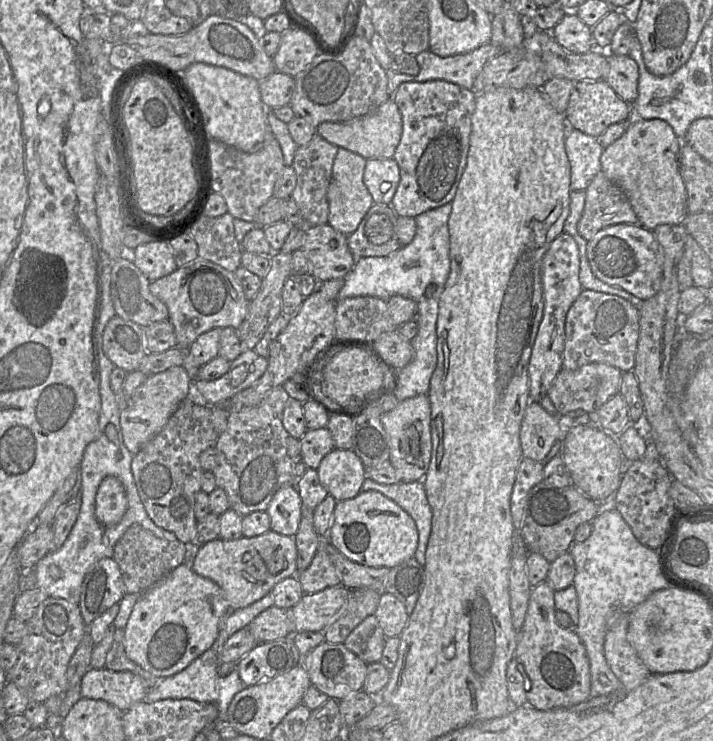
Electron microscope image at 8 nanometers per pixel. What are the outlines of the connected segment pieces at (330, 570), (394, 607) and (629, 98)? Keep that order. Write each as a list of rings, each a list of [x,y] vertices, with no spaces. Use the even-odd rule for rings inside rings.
[[[327,536],[320,539],[318,550],[310,566],[304,571],[297,571],[295,575],[304,594],[314,594],[341,585],[341,578],[326,552],[326,545]]]
[[[381,593],[379,605],[375,612],[386,638],[399,637],[409,620],[404,604],[393,594]]]
[[[609,53],[609,71],[605,81],[614,92],[627,103],[633,103],[638,96],[639,70],[637,63],[628,55]]]

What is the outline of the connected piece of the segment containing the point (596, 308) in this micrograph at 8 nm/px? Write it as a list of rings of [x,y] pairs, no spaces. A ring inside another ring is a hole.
[[[583,289],[566,315],[562,369],[574,371],[586,364],[604,363],[619,369],[622,373],[633,371],[639,336],[638,306],[616,295]]]

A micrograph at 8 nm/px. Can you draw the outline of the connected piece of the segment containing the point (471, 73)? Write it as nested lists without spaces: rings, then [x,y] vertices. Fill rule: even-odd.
[[[491,42],[465,54],[440,57],[429,49],[417,54],[419,72],[416,75],[402,74],[391,69],[388,76],[388,93],[390,98],[403,82],[426,82],[444,80],[463,88],[473,90],[474,82],[488,60],[500,53],[502,49]]]

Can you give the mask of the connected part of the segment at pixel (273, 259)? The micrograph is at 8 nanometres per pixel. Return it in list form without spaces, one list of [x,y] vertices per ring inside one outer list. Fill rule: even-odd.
[[[273,252],[270,255],[270,268],[262,278],[259,291],[249,302],[245,319],[237,328],[246,349],[253,349],[269,325],[282,313],[282,290],[291,276],[292,253]]]

